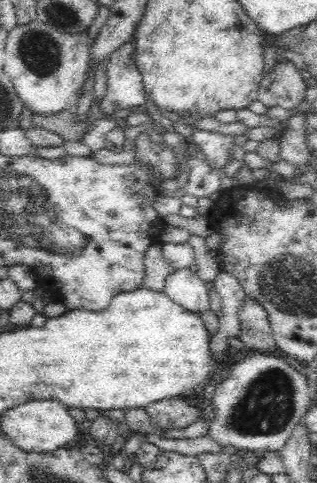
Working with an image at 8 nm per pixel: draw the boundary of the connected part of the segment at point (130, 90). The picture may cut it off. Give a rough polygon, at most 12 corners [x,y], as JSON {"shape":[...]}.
{"shape":[[135,36],[105,63],[112,114],[145,104],[149,96],[134,59]]}

